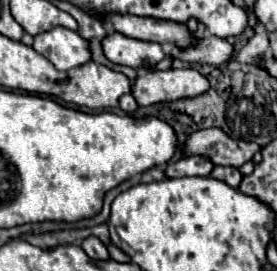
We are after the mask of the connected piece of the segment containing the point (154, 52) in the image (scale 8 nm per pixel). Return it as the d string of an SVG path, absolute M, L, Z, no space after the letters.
M110 32L102 40L102 48L104 48L104 54L110 62L130 66L130 68L158 64L164 58L160 44L134 40L124 34L118 34L118 32Z

